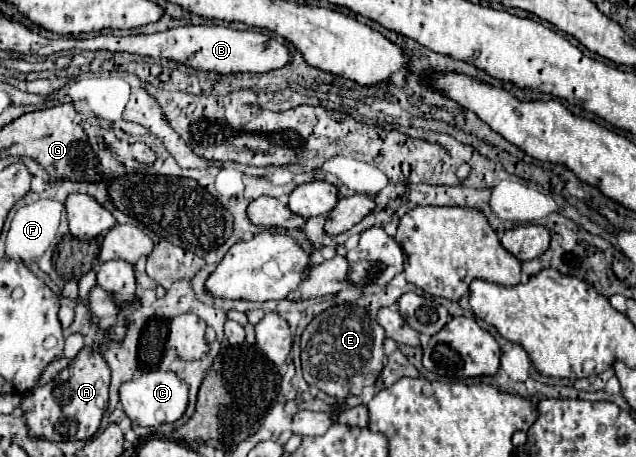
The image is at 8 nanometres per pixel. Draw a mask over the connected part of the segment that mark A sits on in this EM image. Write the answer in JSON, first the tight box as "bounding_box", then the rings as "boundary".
{"bounding_box":[20,347,110,441],"boundary":[[[94,347],[80,349],[80,353],[72,359],[72,365],[54,381],[22,395],[20,407],[24,405],[28,435],[50,441],[90,439],[98,431],[102,415],[108,407],[108,385],[110,369],[104,357]]]}

